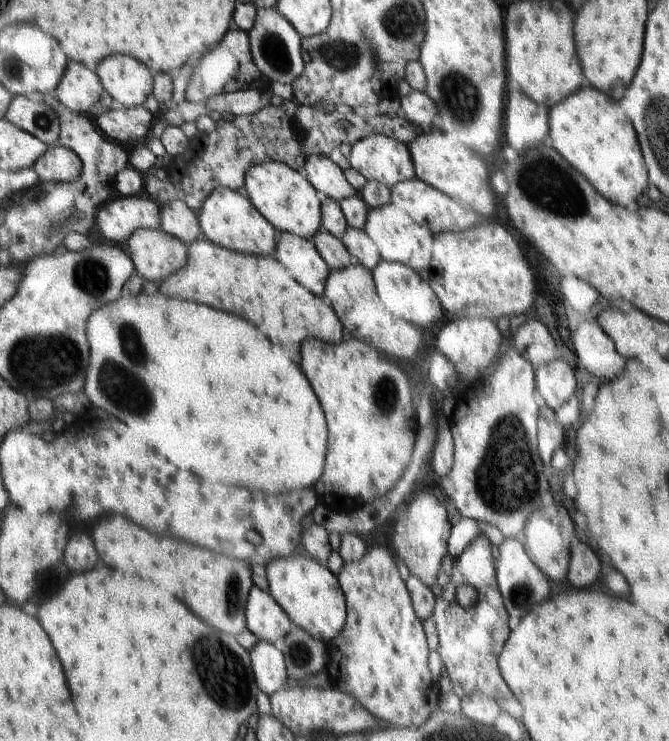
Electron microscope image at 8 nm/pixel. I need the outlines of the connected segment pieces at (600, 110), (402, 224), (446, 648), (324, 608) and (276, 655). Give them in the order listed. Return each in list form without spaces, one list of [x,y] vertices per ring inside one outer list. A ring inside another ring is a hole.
[[[585,84],[549,109],[548,122],[553,147],[560,156],[612,204],[628,206],[648,188],[642,150],[634,126],[619,101]]]
[[[390,203],[380,208],[369,208],[364,229],[385,261],[405,264],[417,273],[426,268],[431,269],[434,234],[426,226],[416,224],[400,207]]]
[[[483,533],[478,534],[468,548],[454,559],[450,582],[442,589],[442,594],[435,598],[433,621],[436,624],[438,654],[444,670],[452,681],[454,694],[458,698],[479,692],[498,700],[512,697],[498,668],[498,656],[506,639],[510,636],[509,614],[504,608],[504,601],[496,582],[495,562],[492,558],[492,544]],[[458,586],[472,586],[477,592],[475,604],[463,608],[456,601]]]
[[[297,554],[290,558],[270,560],[262,571],[267,576],[269,593],[286,612],[286,616],[308,632],[314,640],[329,644],[346,624],[347,606],[338,577],[313,558]]]
[[[257,641],[249,655],[255,681],[262,694],[272,696],[289,685],[290,678],[279,645]]]

